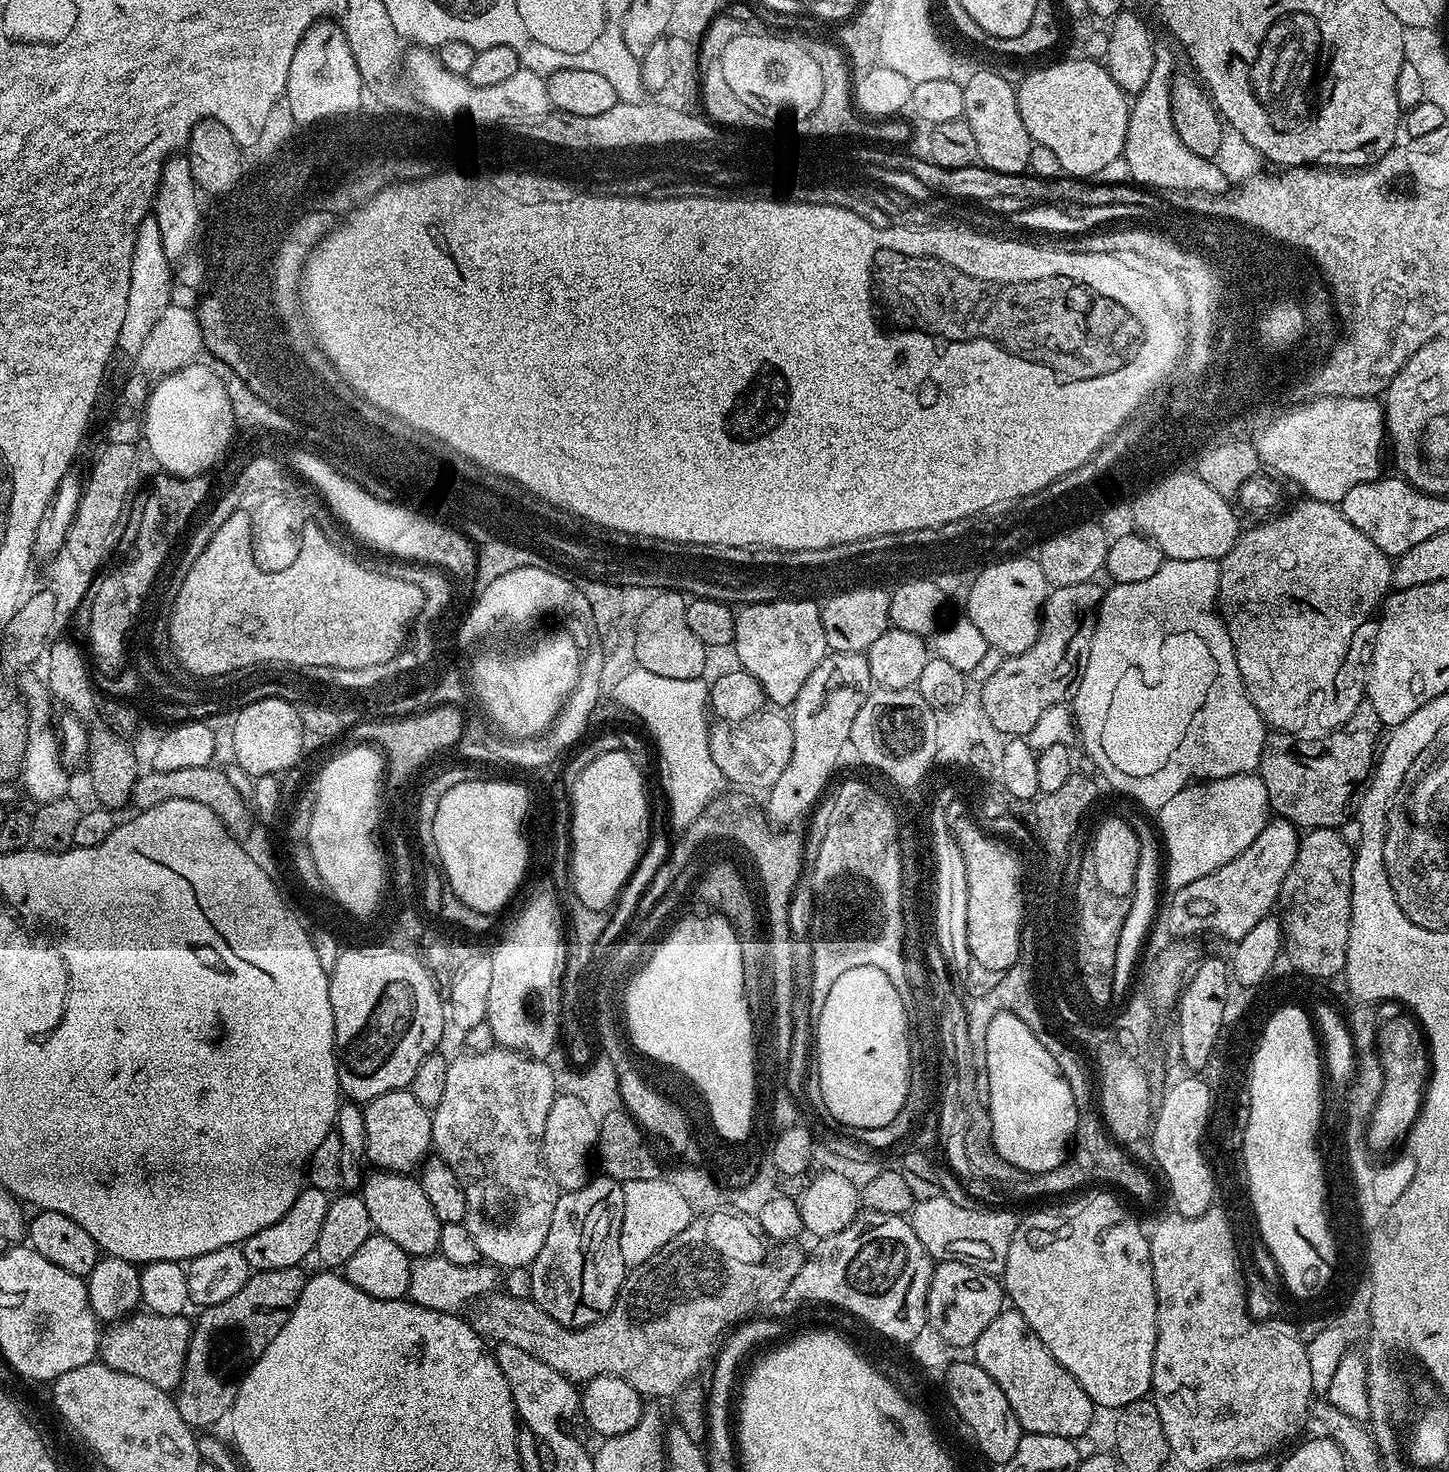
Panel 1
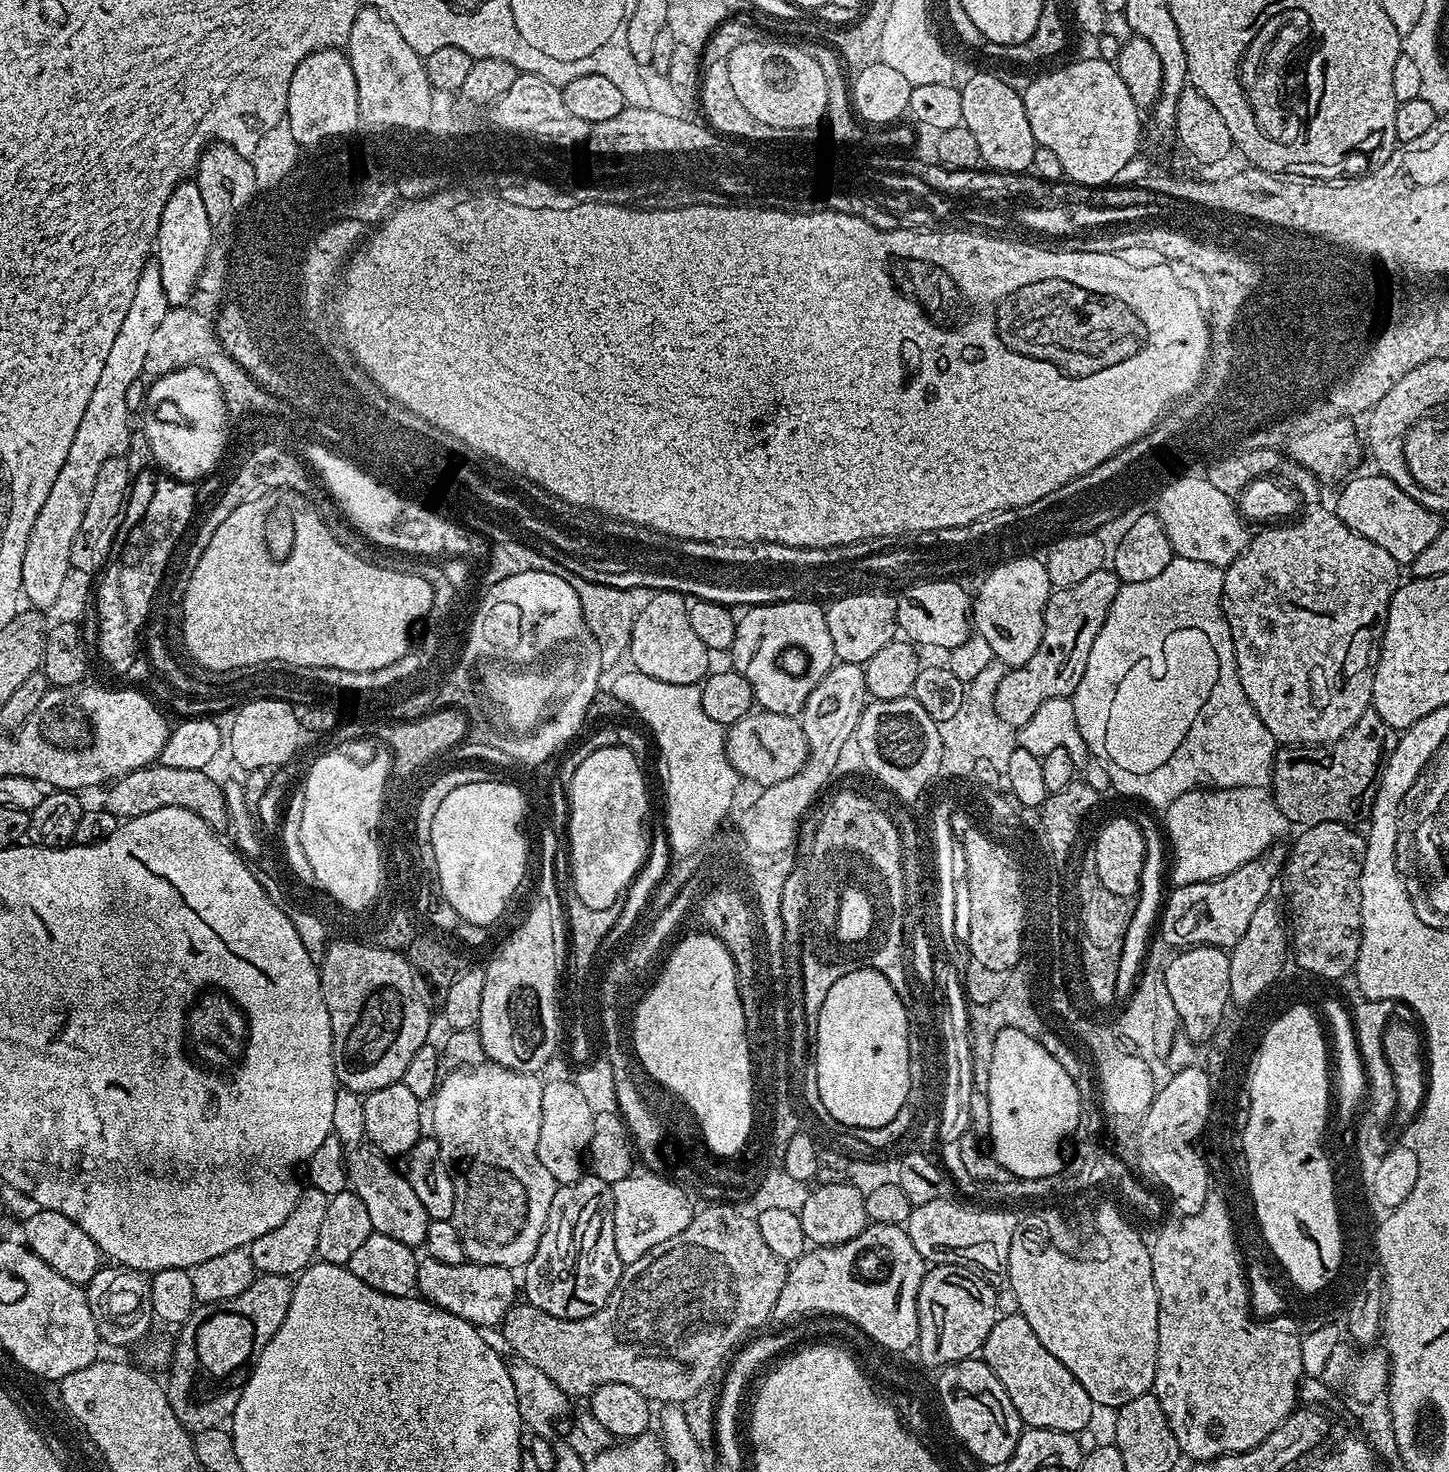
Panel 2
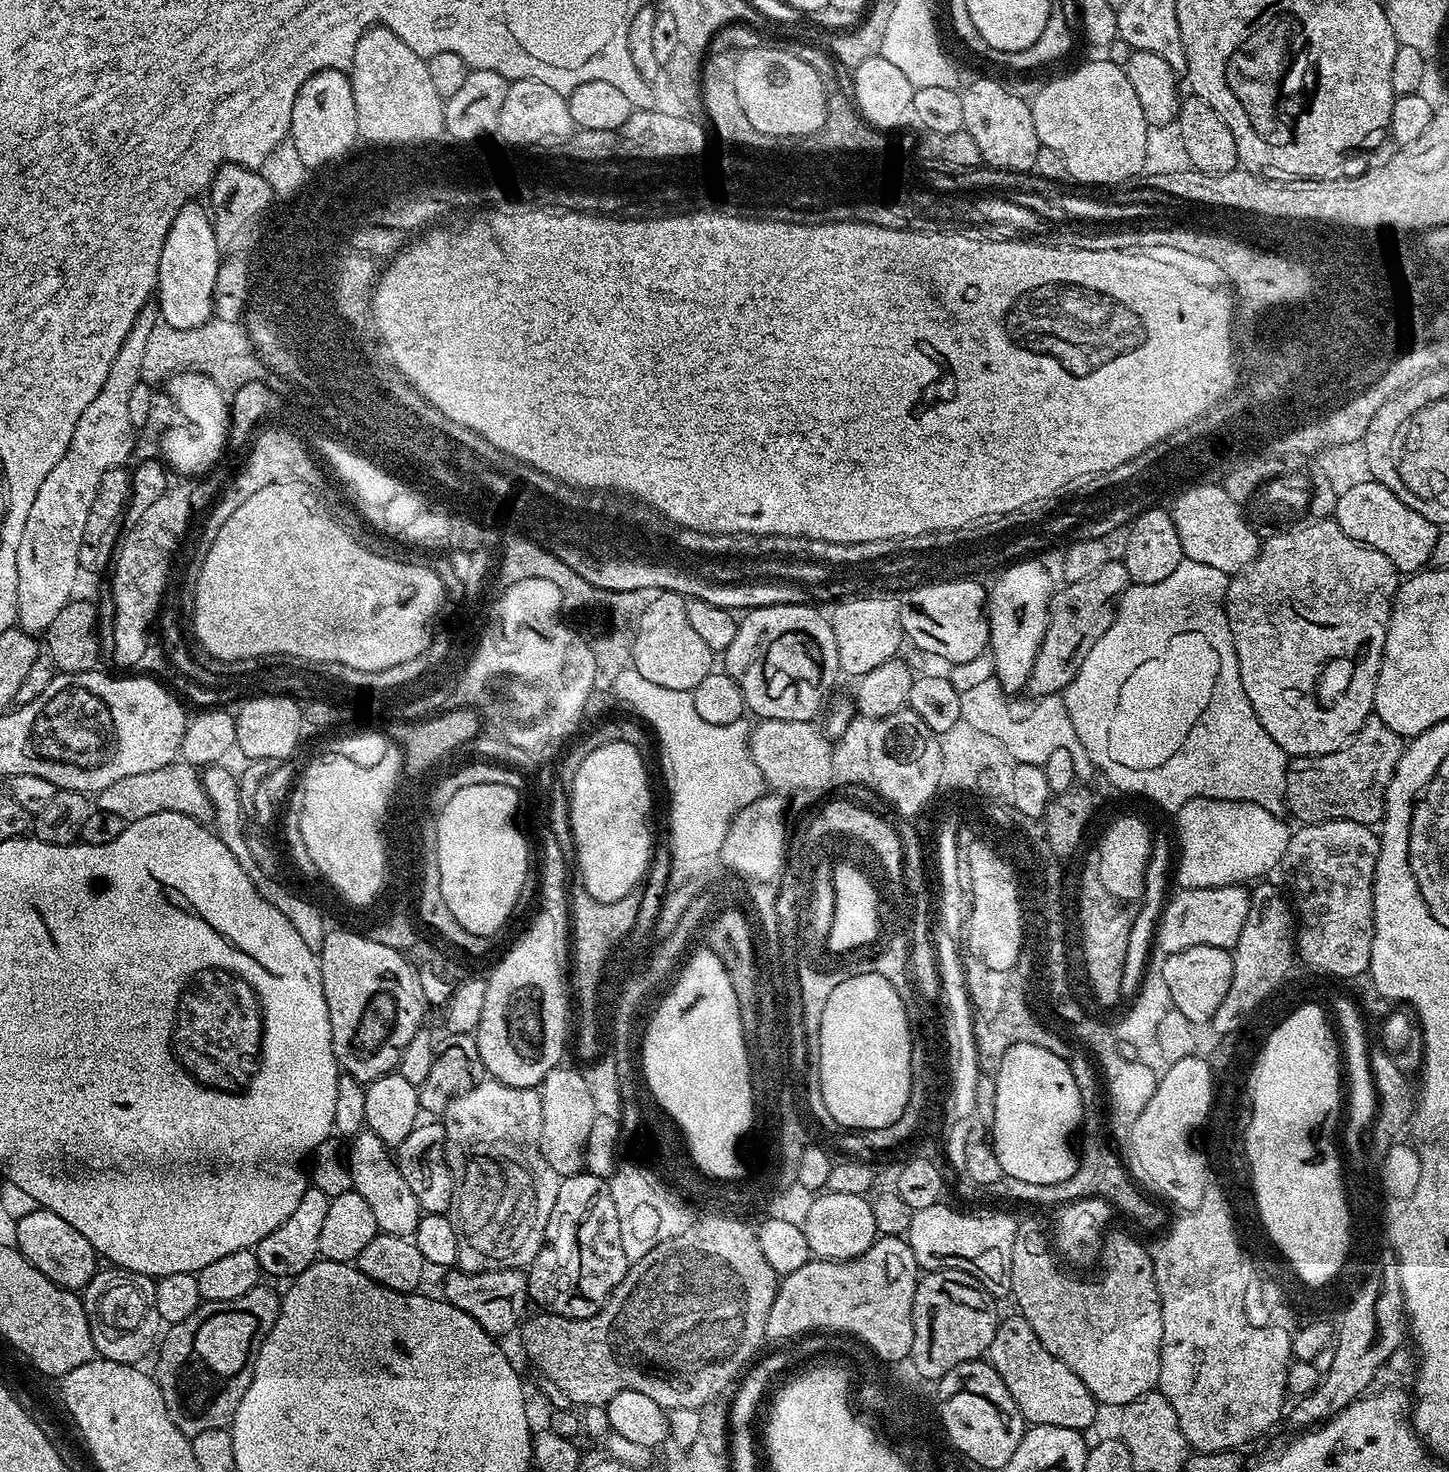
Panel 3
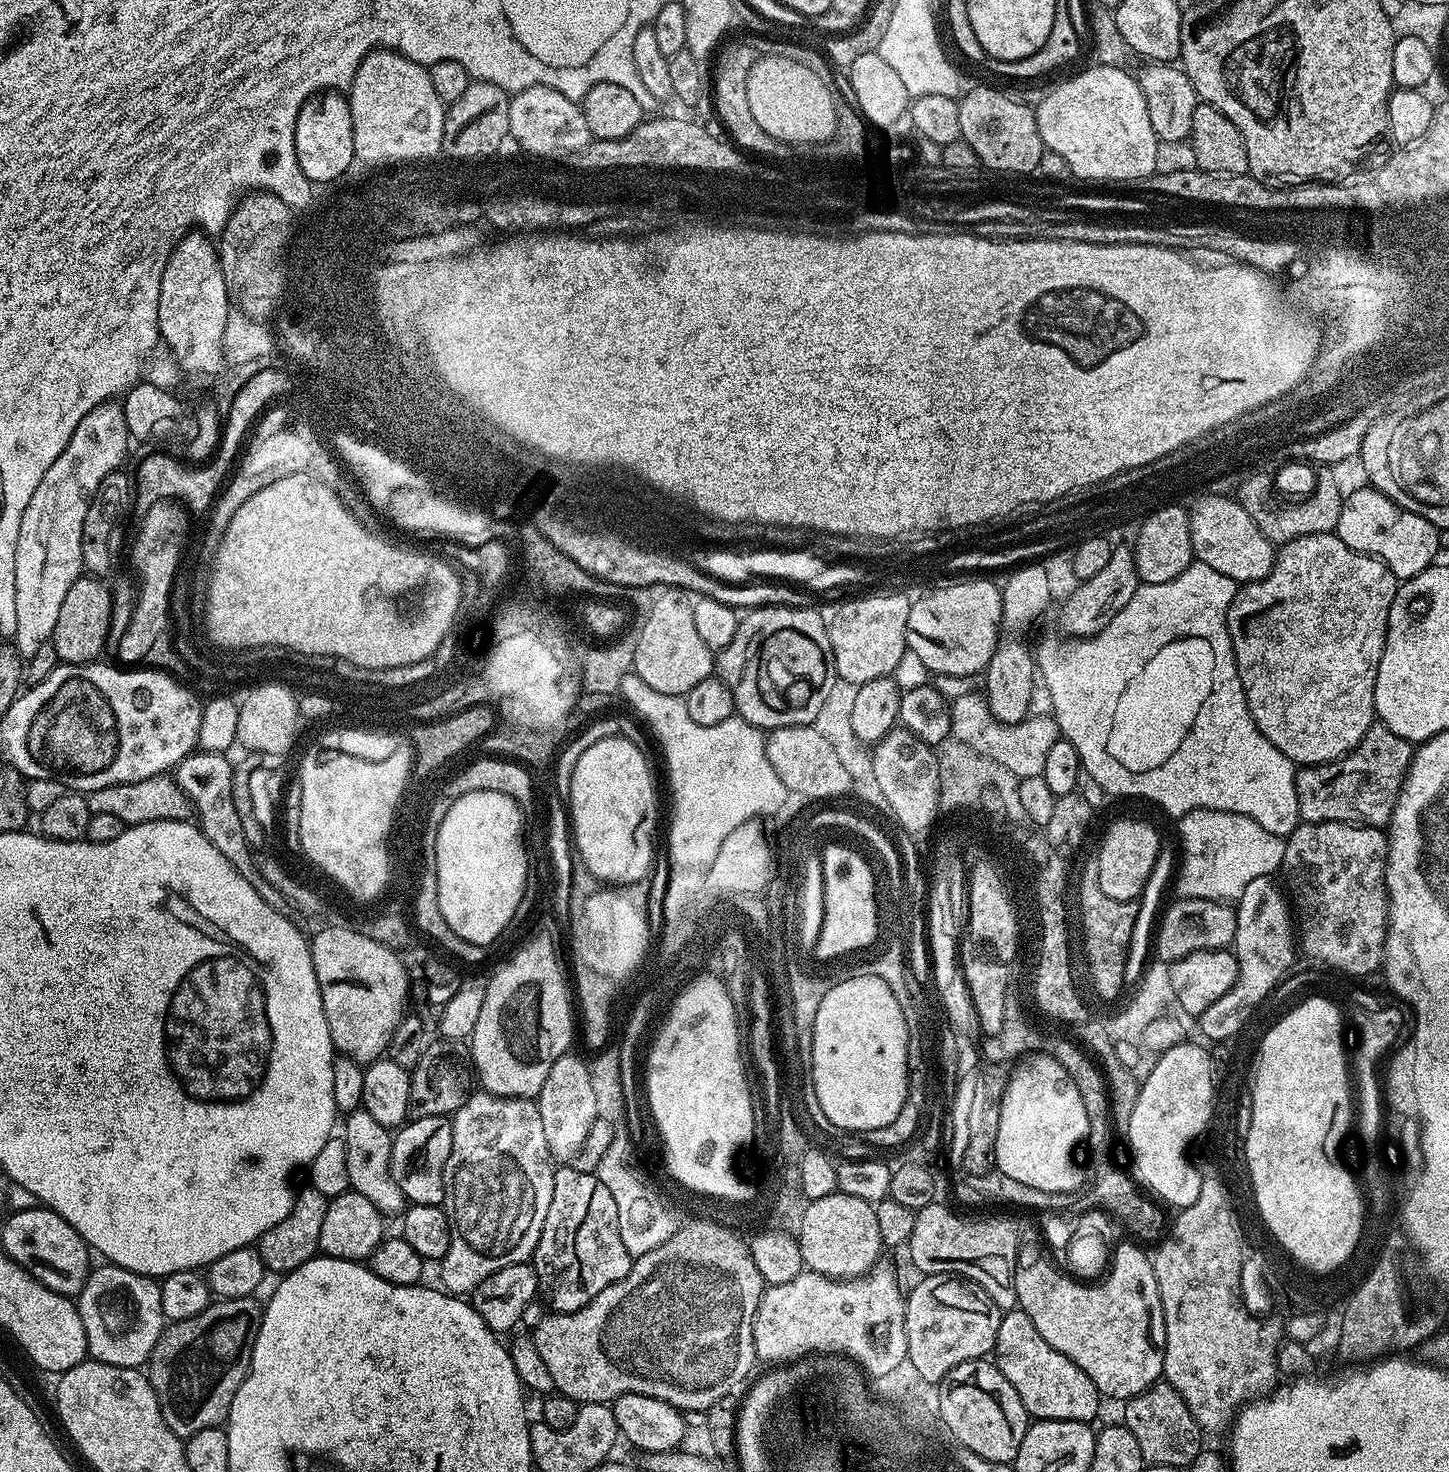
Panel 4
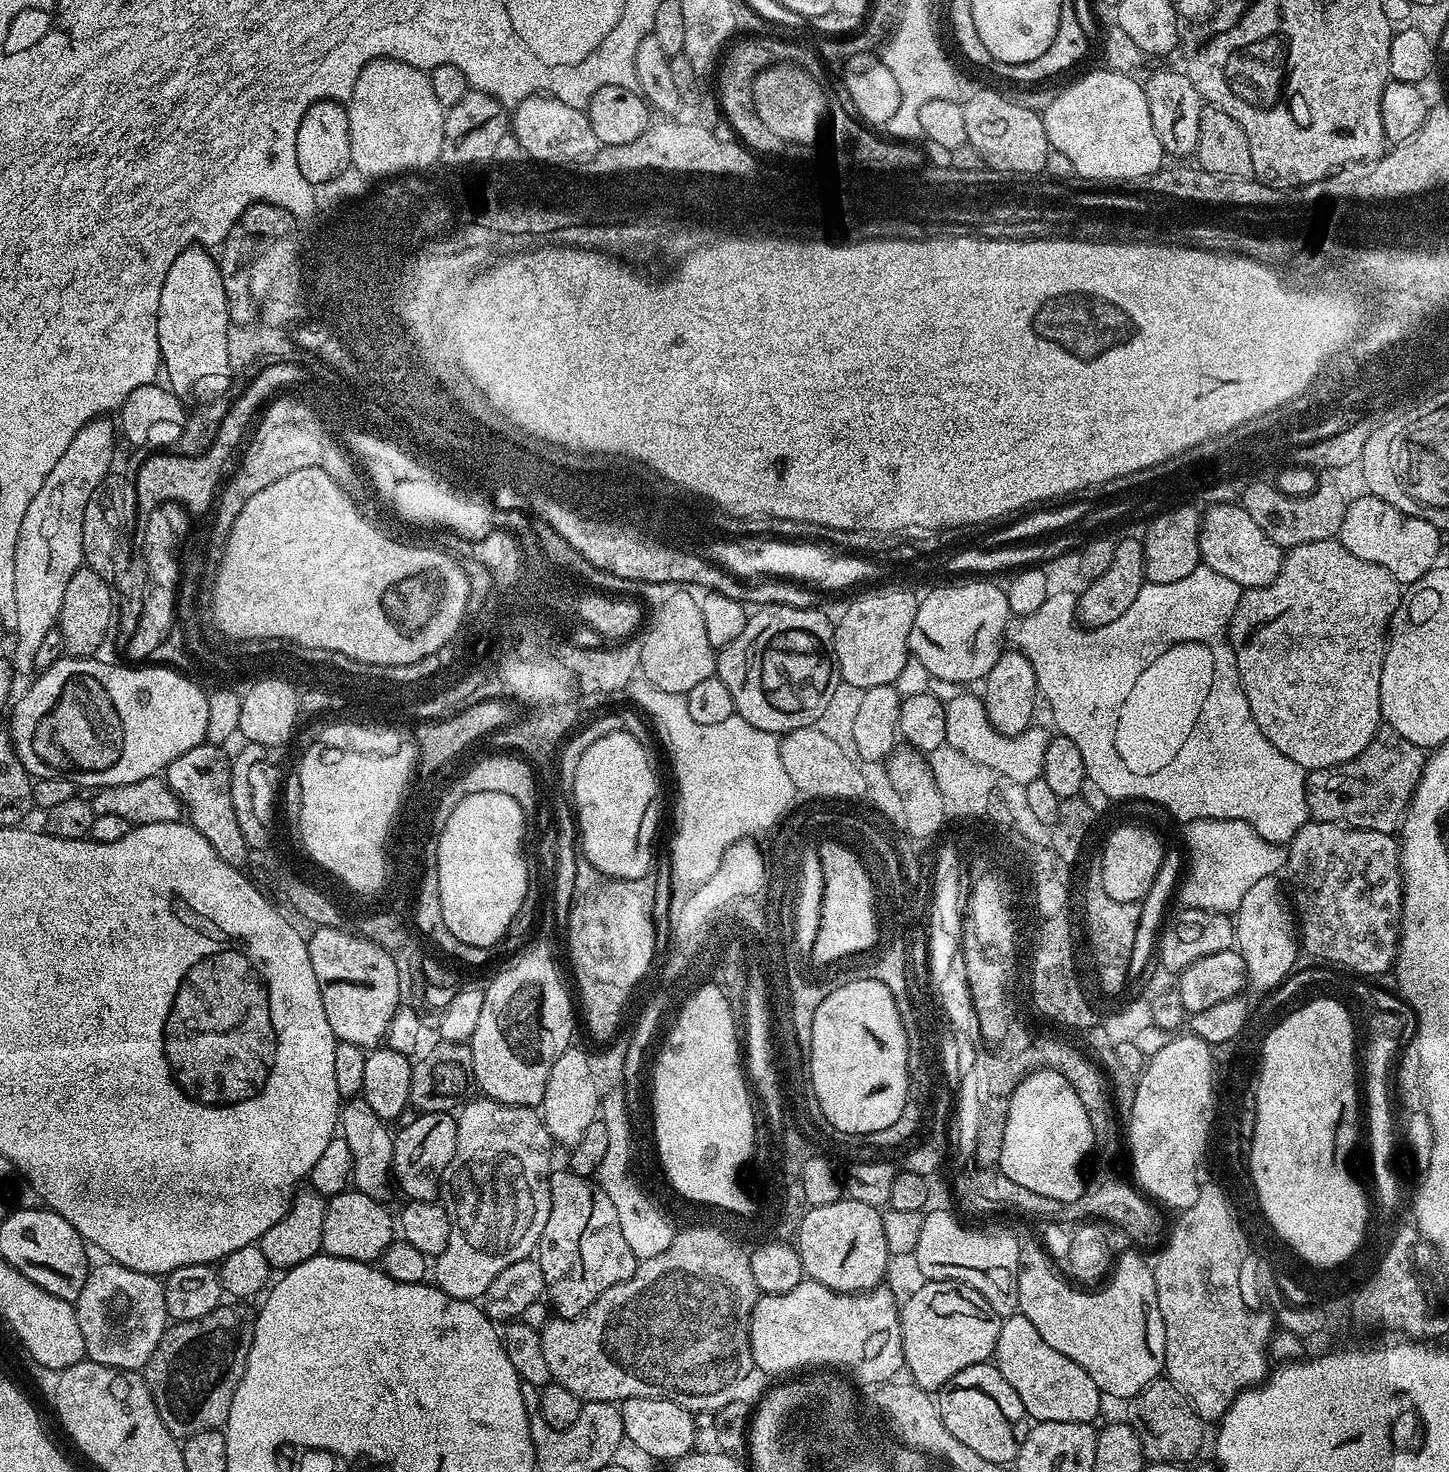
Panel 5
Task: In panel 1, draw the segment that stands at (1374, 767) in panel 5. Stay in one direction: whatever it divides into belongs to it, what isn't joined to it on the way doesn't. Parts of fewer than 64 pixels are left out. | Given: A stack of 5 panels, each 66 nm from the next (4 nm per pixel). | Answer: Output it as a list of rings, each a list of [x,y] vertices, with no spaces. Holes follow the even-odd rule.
[[[1361,702],[1342,727],[1319,740],[1301,744],[1290,734],[1269,731],[1264,737],[1258,775],[1266,786],[1271,811],[1300,830],[1339,829],[1340,824],[1350,820],[1350,810],[1360,807],[1385,732],[1386,725],[1374,714],[1374,706],[1367,702]]]

